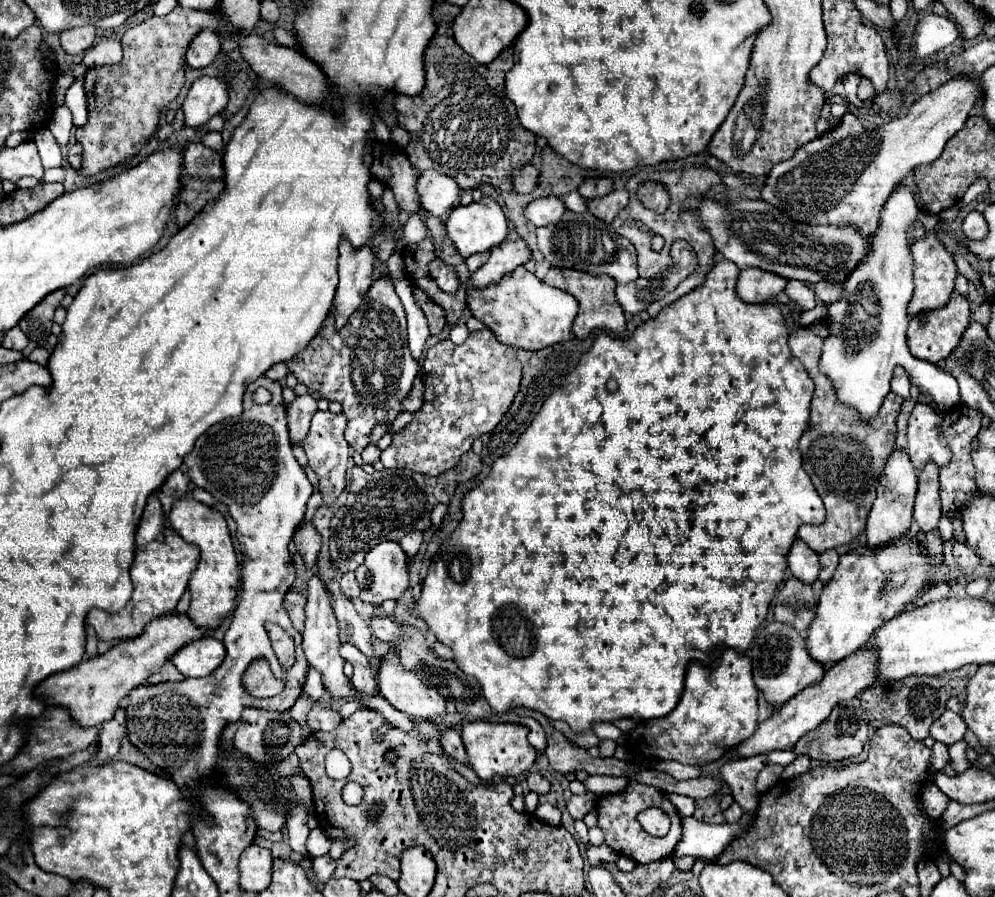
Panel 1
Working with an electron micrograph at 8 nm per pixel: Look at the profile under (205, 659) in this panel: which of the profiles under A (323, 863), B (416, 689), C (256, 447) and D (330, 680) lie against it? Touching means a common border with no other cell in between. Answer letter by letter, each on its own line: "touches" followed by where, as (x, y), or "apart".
A: apart
B: apart
C: touches (215, 669)
D: apart

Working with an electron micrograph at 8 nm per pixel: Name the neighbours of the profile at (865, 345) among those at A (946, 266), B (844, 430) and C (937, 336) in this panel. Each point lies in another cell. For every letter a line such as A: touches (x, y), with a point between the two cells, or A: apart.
A: touches (913, 278)
B: touches (832, 386)
C: touches (910, 350)

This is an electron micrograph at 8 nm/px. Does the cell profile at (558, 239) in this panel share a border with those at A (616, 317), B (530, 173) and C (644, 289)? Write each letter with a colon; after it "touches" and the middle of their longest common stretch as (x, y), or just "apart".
A: touches (587, 271)
B: apart
C: touches (629, 281)

